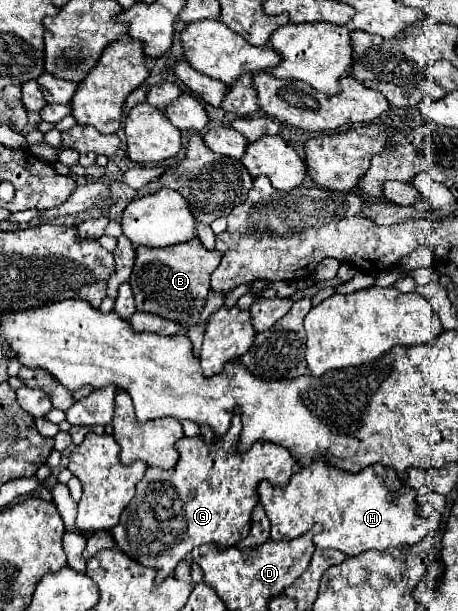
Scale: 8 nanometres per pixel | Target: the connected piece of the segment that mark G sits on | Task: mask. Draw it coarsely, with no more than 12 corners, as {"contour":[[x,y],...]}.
{"contour":[[179,440],[109,532],[157,582],[197,546],[249,534],[257,484],[295,458],[273,442]]}

